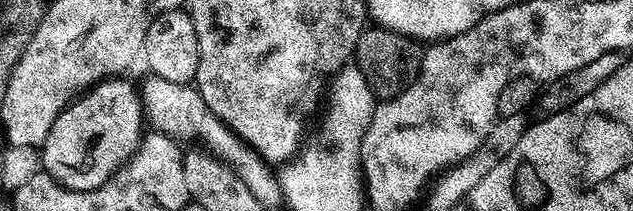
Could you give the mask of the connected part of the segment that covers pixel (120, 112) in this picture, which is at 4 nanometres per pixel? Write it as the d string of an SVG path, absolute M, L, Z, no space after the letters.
M126 79L99 81L94 88L86 90L81 97L71 101L58 116L56 123L52 123L52 131L48 131L48 139L40 147L41 168L55 177L61 185L67 185L76 191L99 189L138 152L144 137L144 106L136 85L122 80Z

